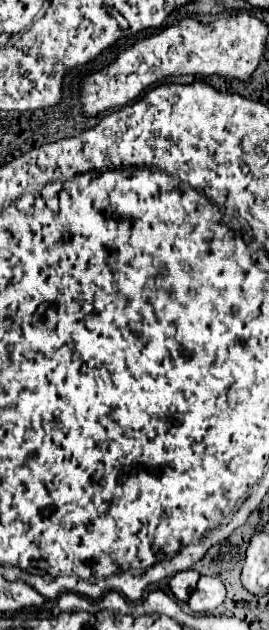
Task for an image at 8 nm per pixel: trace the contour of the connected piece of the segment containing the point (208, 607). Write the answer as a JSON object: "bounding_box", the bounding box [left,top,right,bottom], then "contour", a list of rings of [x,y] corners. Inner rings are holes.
{"bounding_box":[189,576,225,614],"contour":[[[201,576],[197,588],[189,598],[189,608],[199,614],[209,614],[217,610],[225,600],[225,586],[219,578]]]}

